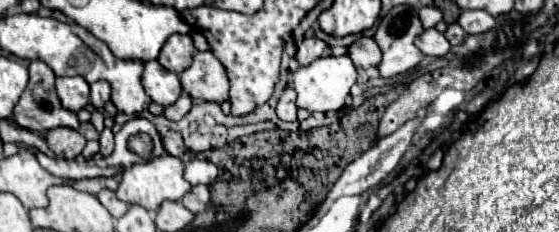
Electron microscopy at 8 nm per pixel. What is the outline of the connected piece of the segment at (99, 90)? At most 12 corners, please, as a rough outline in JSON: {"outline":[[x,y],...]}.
{"outline":[[107,82],[91,84],[91,104],[103,108],[111,98]]}

